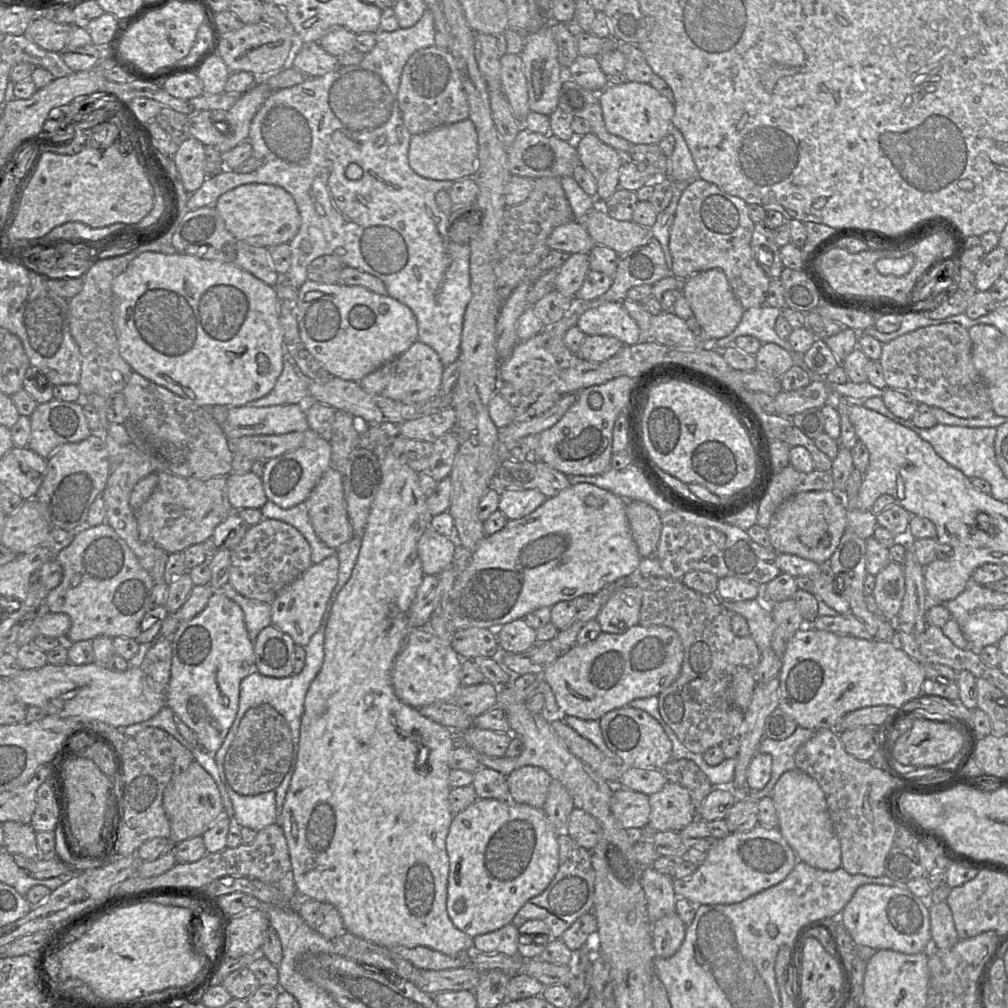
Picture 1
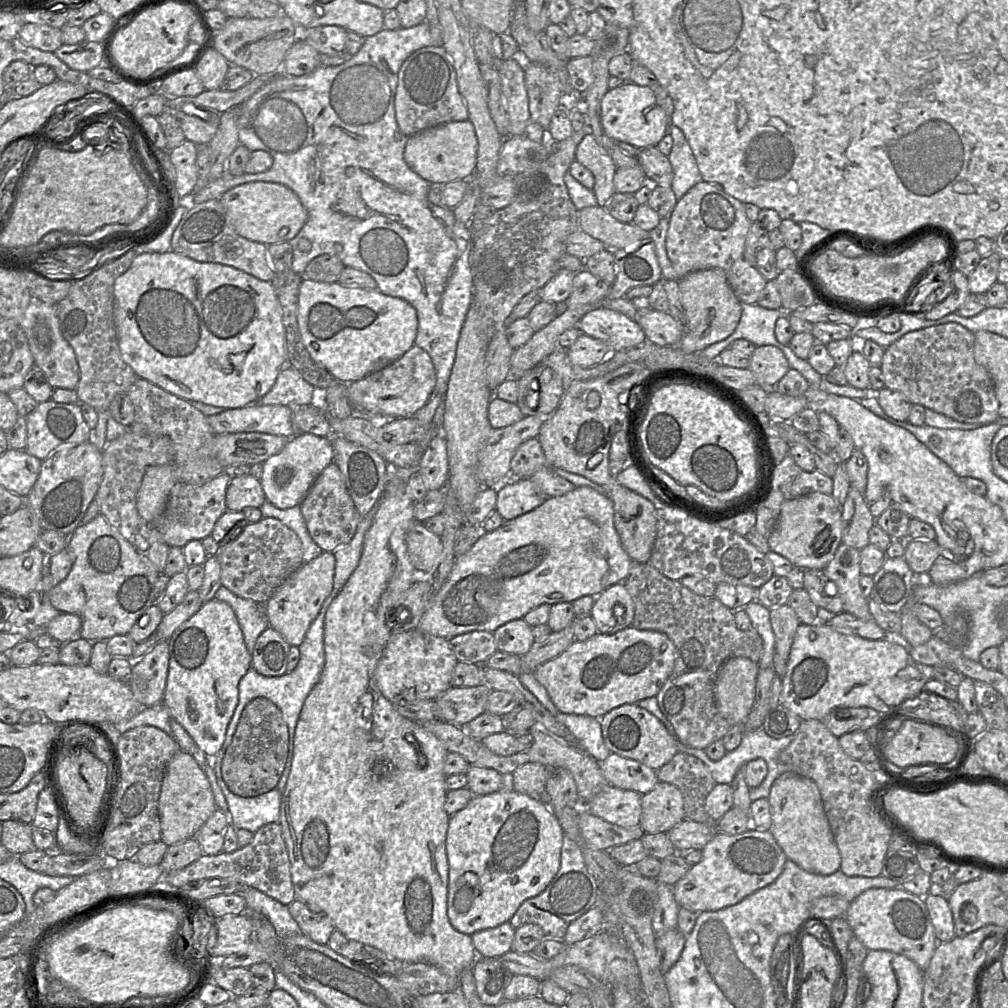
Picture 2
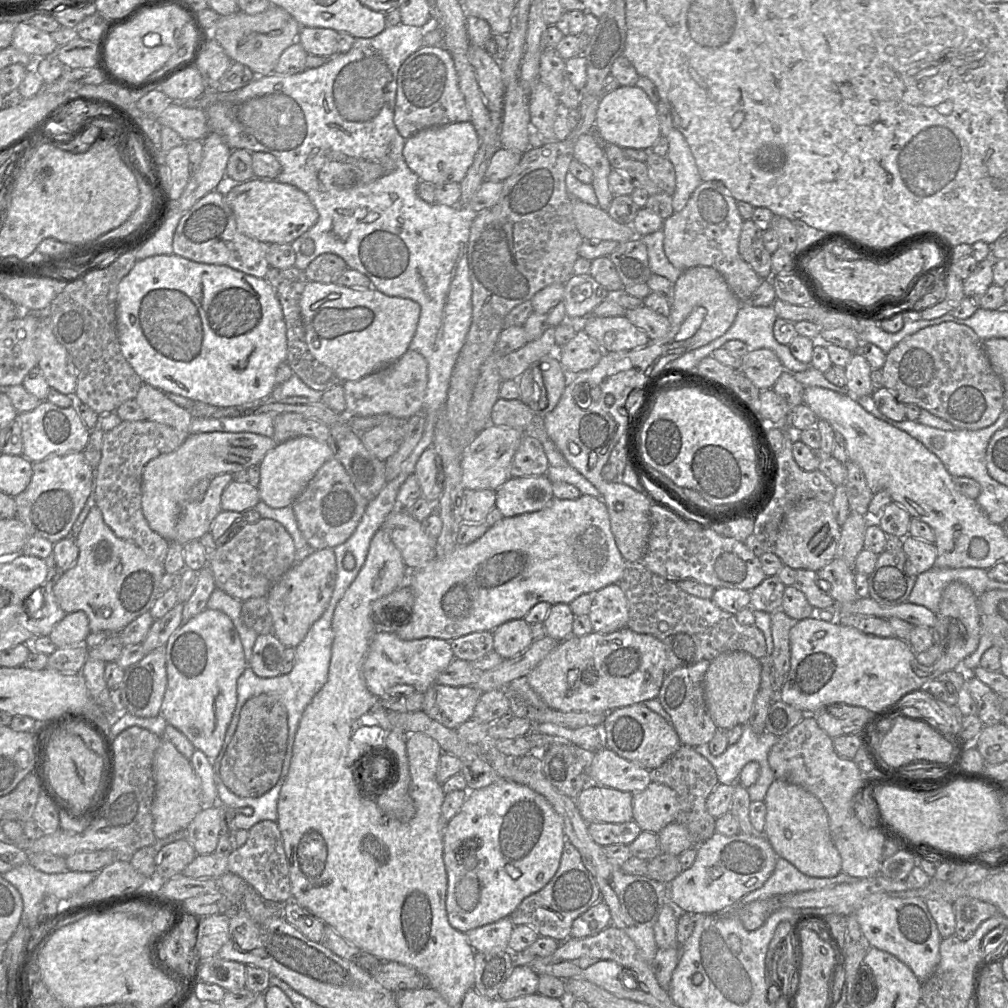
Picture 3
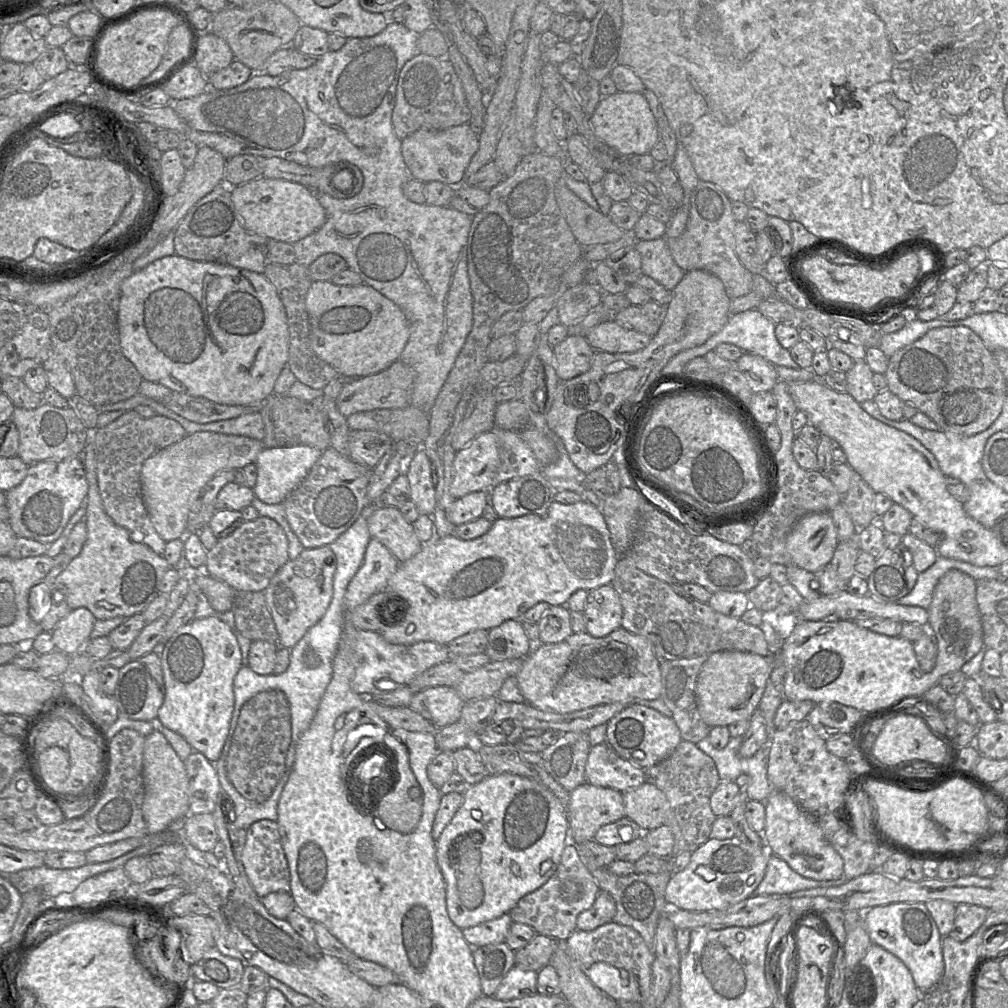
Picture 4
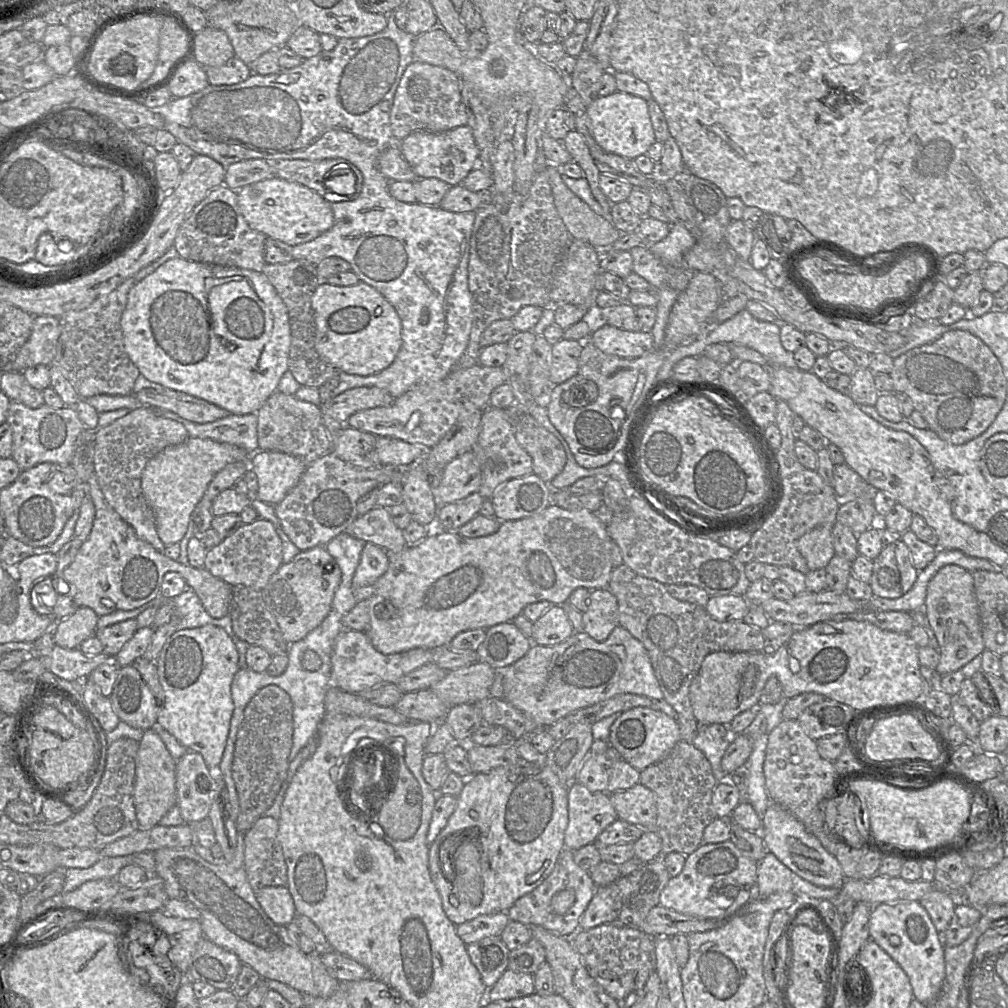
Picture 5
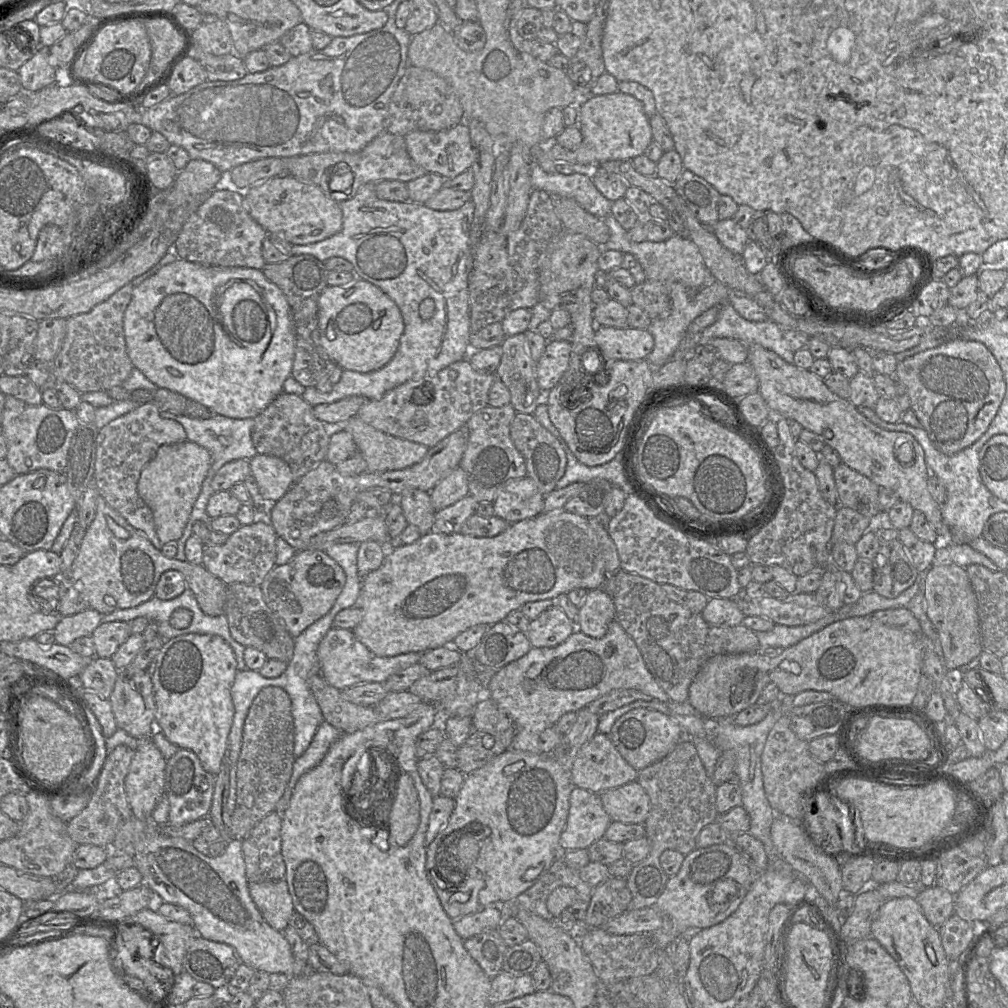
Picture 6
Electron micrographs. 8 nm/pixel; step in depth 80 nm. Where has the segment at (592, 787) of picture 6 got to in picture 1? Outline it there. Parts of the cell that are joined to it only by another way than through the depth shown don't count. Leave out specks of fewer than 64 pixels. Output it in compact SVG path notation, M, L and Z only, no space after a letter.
M628 767L621 774L619 785L616 787L641 792L649 796L660 791L667 783L668 780L660 769Z

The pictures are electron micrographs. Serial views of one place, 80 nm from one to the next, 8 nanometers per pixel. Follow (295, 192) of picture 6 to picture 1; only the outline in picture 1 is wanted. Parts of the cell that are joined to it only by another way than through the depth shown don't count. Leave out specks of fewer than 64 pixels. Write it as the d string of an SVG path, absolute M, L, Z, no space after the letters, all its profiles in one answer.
M249 183L238 186L221 195L214 206L226 228L237 239L255 246L271 248L289 243L301 225L300 213L292 195L282 187L272 184Z

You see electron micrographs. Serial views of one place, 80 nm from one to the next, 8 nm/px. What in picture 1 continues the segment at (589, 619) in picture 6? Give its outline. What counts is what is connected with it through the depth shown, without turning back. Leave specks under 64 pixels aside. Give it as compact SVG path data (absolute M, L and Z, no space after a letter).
M626 585L618 590L596 617L602 631L622 634L639 624L642 591L636 585Z

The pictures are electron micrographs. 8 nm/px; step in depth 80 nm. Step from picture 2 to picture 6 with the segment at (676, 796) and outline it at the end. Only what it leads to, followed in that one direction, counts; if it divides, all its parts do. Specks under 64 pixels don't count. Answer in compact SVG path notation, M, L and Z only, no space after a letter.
M638 781L603 791L600 798L612 821L644 824L650 812L650 798Z

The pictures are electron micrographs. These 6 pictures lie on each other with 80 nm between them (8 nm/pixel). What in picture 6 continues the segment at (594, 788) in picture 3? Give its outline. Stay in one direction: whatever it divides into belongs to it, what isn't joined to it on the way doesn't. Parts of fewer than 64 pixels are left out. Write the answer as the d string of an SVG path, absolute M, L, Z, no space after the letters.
M574 787L570 794L567 823L560 836L560 849L587 849L604 837L611 822L603 807L600 793Z

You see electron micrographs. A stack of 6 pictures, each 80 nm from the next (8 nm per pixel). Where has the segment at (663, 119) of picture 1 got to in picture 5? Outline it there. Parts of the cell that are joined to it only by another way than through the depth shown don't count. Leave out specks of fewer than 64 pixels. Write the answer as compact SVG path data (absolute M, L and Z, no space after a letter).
M620 91L608 96L599 96L587 106L587 113L593 136L606 152L633 160L640 155L647 155L650 146L657 141L648 102L639 96Z

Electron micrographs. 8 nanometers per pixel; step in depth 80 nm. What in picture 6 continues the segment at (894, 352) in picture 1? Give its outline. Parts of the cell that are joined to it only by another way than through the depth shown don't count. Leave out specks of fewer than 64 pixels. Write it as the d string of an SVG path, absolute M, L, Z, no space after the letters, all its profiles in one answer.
M951 340L908 357L897 363L894 379L906 387L911 409L934 447L945 455L971 446L988 430L1006 393L1006 382L997 360L984 344L973 340Z

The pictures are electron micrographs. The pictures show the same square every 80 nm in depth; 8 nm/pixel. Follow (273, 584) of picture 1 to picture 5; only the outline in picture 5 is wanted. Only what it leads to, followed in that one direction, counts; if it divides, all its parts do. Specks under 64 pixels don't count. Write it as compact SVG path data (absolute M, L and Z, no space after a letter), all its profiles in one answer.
M257 518L250 524L242 524L217 546L207 549L204 568L232 587L245 586L262 591L283 564L282 558L282 541L275 527L270 521Z

